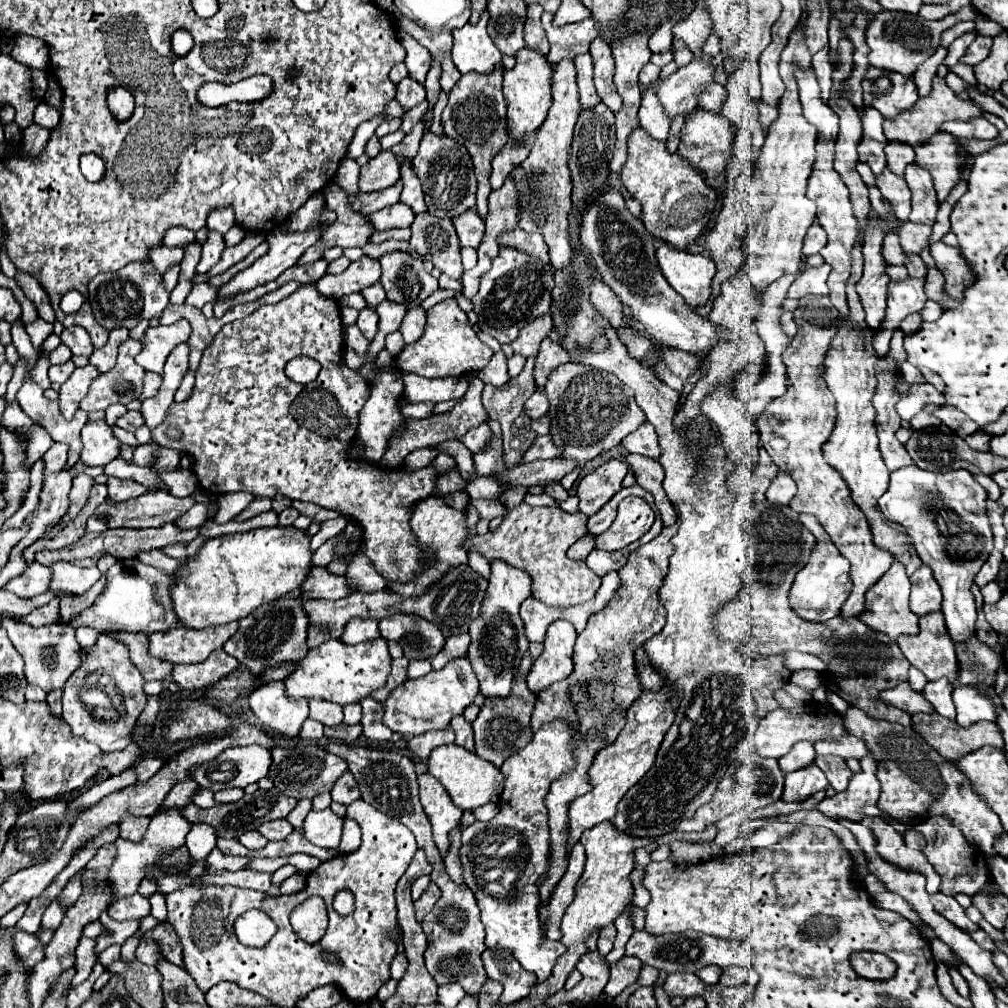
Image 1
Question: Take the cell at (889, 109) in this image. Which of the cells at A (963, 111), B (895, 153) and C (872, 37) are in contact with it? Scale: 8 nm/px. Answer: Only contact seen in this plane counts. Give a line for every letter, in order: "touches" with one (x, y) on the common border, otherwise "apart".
A: touches (903, 111)
B: apart
C: touches (890, 70)

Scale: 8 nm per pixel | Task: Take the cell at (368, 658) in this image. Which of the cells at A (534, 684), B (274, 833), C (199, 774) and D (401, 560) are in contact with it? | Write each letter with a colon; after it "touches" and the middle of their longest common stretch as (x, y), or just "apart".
A: apart
B: apart
C: apart
D: apart

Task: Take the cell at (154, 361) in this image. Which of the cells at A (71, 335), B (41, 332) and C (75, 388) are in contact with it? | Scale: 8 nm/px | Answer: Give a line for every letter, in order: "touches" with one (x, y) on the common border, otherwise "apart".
A: apart
B: apart
C: apart

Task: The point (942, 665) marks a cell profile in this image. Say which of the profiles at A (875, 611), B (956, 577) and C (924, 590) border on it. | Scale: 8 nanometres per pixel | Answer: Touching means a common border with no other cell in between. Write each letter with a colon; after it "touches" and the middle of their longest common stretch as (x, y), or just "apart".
A: touches (911, 634)
B: touches (946, 627)
C: touches (929, 613)

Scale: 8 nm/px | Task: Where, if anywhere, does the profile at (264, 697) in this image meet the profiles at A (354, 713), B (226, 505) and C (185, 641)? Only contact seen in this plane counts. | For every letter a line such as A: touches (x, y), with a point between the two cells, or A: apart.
A: apart
B: apart
C: apart

